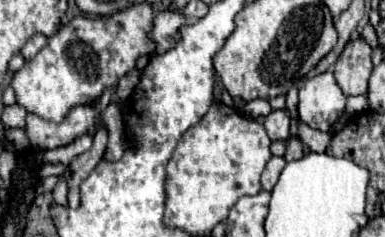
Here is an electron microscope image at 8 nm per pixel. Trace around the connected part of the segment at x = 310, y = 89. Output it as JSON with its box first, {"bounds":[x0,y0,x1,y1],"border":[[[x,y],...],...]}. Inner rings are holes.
{"bounds":[298,72,346,132],"border":[[[324,72],[306,80],[306,84],[300,88],[298,118],[310,128],[328,132],[344,112],[344,104],[346,96],[338,88],[334,74]]]}

